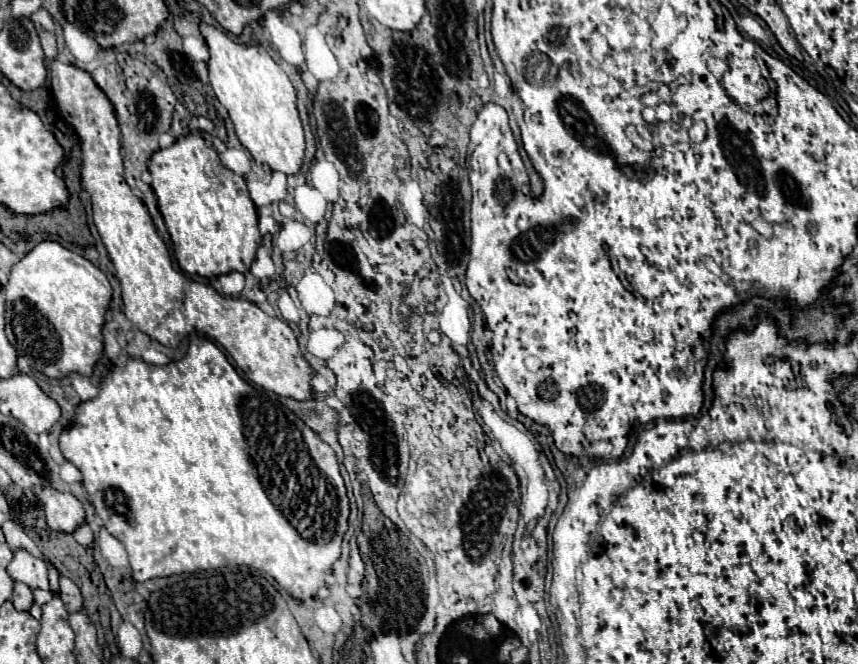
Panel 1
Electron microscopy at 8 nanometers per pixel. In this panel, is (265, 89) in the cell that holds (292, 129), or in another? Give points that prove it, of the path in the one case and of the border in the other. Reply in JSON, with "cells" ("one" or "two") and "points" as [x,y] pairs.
{"cells":"one","points":[[272,110]]}

